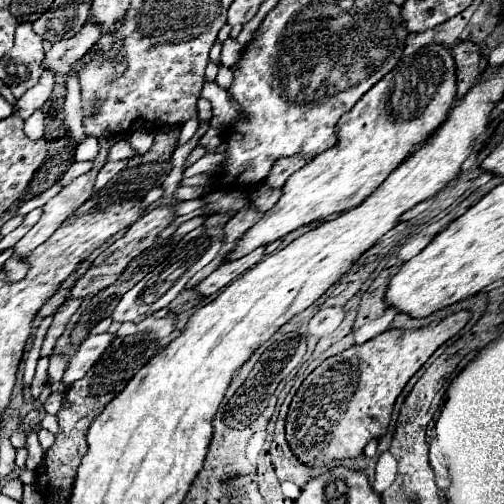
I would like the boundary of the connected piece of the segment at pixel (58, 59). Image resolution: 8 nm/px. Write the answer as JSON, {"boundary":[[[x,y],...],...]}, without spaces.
{"boundary":[[[89,21],[85,23],[85,27],[81,27],[81,31],[77,31],[77,35],[73,35],[73,39],[55,43],[45,59],[43,59],[43,67],[51,67],[55,73],[65,73],[69,69],[71,63],[79,61],[87,49],[97,43],[101,37],[101,27],[97,27],[97,23]]]}

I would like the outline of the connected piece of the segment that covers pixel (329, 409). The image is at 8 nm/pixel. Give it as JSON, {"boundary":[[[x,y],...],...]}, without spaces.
{"boundary":[[[457,311],[433,327],[427,325],[413,331],[389,329],[325,359],[301,383],[289,405],[287,443],[297,459],[307,465],[327,465],[329,461],[357,457],[369,439],[385,435],[393,403],[405,383],[439,345],[465,327],[469,317],[471,311]]]}

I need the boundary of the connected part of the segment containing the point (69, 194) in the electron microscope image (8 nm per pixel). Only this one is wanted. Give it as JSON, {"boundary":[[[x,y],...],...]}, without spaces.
{"boundary":[[[87,171],[81,177],[77,177],[73,183],[61,189],[57,197],[53,197],[45,207],[39,223],[31,227],[31,231],[13,247],[13,255],[23,259],[27,251],[33,251],[43,241],[47,241],[59,225],[77,209],[81,207],[91,195],[93,195],[93,183],[95,183],[97,171]]]}

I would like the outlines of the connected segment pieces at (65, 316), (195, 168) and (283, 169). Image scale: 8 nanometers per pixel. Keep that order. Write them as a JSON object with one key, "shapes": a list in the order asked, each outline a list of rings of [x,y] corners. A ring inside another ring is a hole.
{"shapes":[[[[69,297],[69,299],[57,309],[57,313],[55,313],[55,317],[53,317],[53,323],[51,323],[51,327],[49,327],[47,335],[45,335],[45,341],[43,341],[43,347],[41,347],[41,355],[45,355],[45,357],[51,355],[57,337],[63,333],[67,321],[71,319],[71,315],[77,311],[79,305],[81,305],[79,299],[71,299],[71,297]]],[[[225,153],[205,155],[197,163],[193,163],[189,169],[185,169],[183,177],[191,177],[191,175],[199,175],[199,173],[217,173],[223,161],[225,161]]],[[[297,155],[279,159],[279,161],[273,165],[273,169],[271,169],[271,173],[269,173],[269,177],[267,177],[265,181],[273,189],[281,189],[281,187],[285,185],[285,181],[287,181],[295,171],[299,171],[303,165],[305,165],[305,161],[303,161],[301,157],[297,157]]]]}

